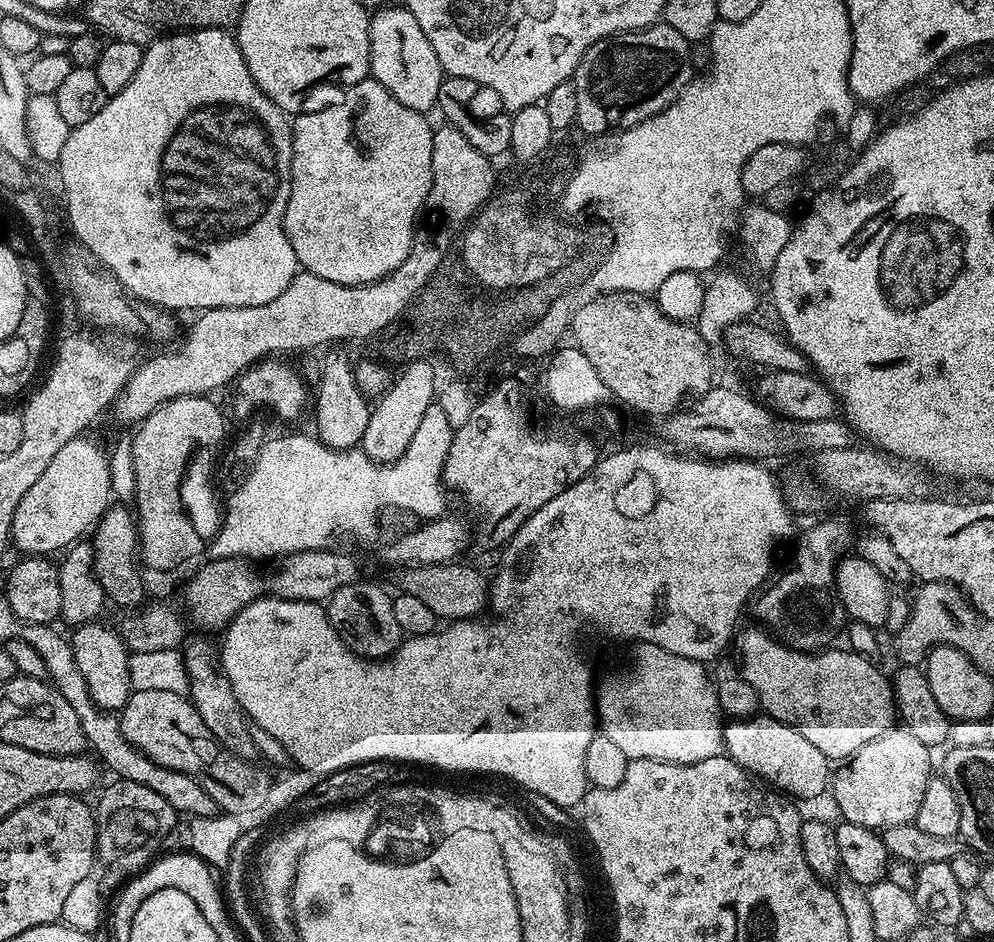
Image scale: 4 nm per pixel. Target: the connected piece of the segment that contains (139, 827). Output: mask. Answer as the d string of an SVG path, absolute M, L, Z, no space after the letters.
M119 778L111 782L113 784L101 794L100 801L94 804L96 854L101 865L131 873L143 869L161 851L160 843L171 834L178 814L166 798L154 794L147 786Z

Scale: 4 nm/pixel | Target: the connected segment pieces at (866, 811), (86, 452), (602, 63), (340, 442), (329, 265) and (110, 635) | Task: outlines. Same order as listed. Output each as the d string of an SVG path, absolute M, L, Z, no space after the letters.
M893 726L882 738L866 742L831 781L830 795L836 799L844 815L841 817L849 824L877 830L913 823L922 794L926 794L926 782L934 775L932 756L933 753L903 726Z
M81 434L66 442L50 461L50 466L22 494L22 502L13 515L11 541L25 555L59 553L77 543L110 507L112 483L108 469L108 452L100 449L87 435Z
M657 22L650 28L640 28L637 32L618 32L594 42L576 68L574 83L578 90L578 114L575 127L590 137L600 138L613 130L632 128L669 108L694 79L692 52L688 48L691 48L689 40L663 22Z
M328 352L324 356L324 365L320 368L320 385L314 388L314 404L316 400L316 429L314 435L328 448L343 452L355 449L361 443L366 426L369 425L372 409L369 399L356 384L353 361L348 361L344 352Z
M366 79L351 85L348 92L337 104L328 104L317 112L305 111L291 121L292 126L292 185L290 198L286 202L284 229L286 238L290 238L290 246L294 246L296 263L303 271L318 274L318 278L326 278L339 284L369 284L388 276L395 268L402 266L412 245L414 229L417 227L416 215L427 205L428 195L432 189L432 133L433 125L428 125L429 117L423 112L410 110L410 106L402 106L386 86L374 79Z
M93 622L82 624L71 633L70 643L74 650L74 662L78 662L78 670L82 670L82 678L86 678L86 690L90 690L90 698L104 712L119 713L126 706L134 691L130 676L130 651L121 633L108 624Z

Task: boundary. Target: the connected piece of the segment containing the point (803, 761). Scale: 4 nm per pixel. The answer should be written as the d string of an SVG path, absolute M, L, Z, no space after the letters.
M758 714L745 719L733 719L724 727L725 753L751 775L774 784L777 791L793 799L810 800L827 791L832 769L818 746L813 746L798 730L780 723L772 716Z

